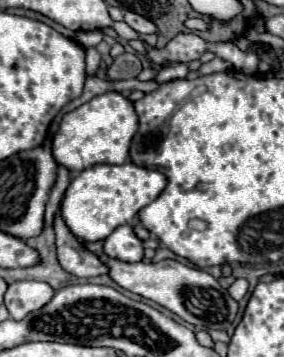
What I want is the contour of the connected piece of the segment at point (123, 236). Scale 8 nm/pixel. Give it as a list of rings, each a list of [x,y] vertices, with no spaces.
[[[130,223],[116,227],[106,239],[104,239],[104,253],[110,259],[120,259],[126,263],[142,261],[144,247],[142,241],[136,237],[134,227]]]

